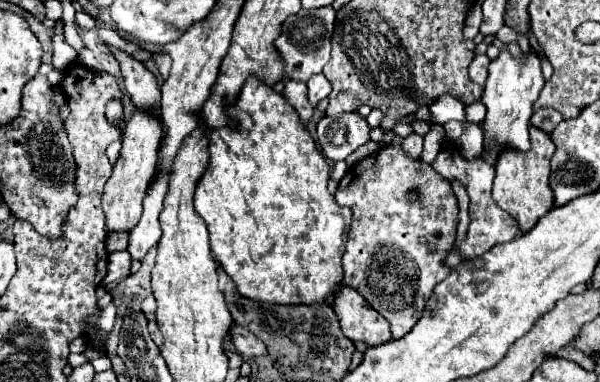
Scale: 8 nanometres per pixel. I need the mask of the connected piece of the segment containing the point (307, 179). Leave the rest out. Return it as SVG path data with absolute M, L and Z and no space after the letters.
M249 78L245 82L245 86L241 88L241 94L235 102L235 106L227 106L227 112L229 116L233 116L239 124L239 128L221 128L221 132L217 130L209 130L207 136L209 136L209 166L205 170L205 174L201 176L199 184L197 184L197 192L195 192L195 210L197 214L205 220L207 224L207 230L209 230L209 246L211 246L211 252L215 256L215 260L219 262L219 266L229 274L229 278L237 284L237 292L243 296L243 298L249 298L253 302L269 302L269 304L323 304L331 294L335 294L337 290L337 296L335 296L335 302L333 302L333 310L339 318L339 324L341 324L341 332L353 340L353 342L363 342L363 344L369 344L369 346L379 346L379 344L385 344L391 340L391 330L389 330L389 324L379 316L379 312L375 312L359 292L355 292L353 288L345 288L341 286L343 282L343 268L341 268L341 258L343 258L343 252L345 252L345 240L347 240L347 234L349 234L349 226L351 226L351 210L349 208L343 208L335 202L335 198L329 194L327 190L327 180L329 180L329 174L331 174L331 168L325 160L325 156L317 150L311 134L307 132L307 128L301 124L297 112L293 112L293 108L289 108L289 104L285 104L285 98L279 96L273 88L265 86L261 80L257 78Z

